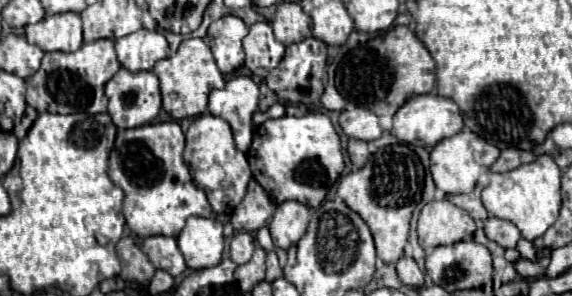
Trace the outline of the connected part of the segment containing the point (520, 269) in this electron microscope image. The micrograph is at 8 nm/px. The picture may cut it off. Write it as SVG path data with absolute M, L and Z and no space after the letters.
M545 249L543 256L540 259L536 259L536 261L516 259L516 261L514 261L514 269L516 269L516 273L518 273L520 277L524 277L524 279L534 279L534 277L538 277L538 275L546 269L550 262L550 255L551 250Z

